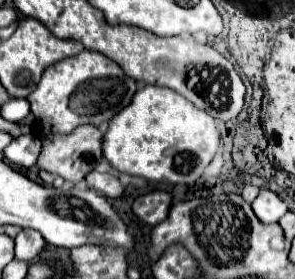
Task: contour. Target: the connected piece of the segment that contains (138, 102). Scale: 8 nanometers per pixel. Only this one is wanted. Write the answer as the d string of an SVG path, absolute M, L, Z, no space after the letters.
M145 85L135 93L133 101L109 121L109 129L103 137L103 157L113 169L127 175L187 185L203 175L203 169L213 161L219 143L215 119L207 111L197 109L173 89Z

